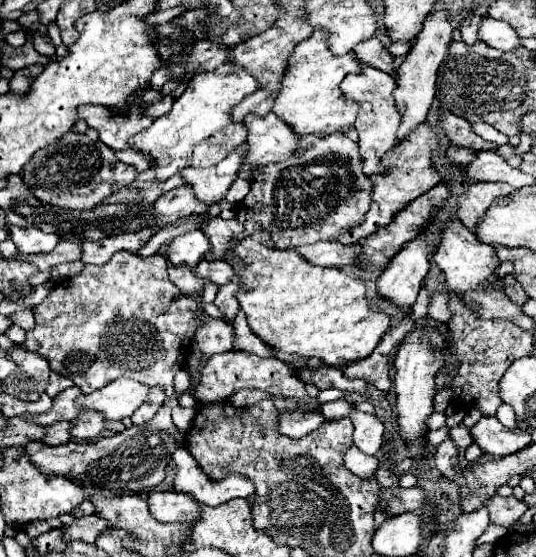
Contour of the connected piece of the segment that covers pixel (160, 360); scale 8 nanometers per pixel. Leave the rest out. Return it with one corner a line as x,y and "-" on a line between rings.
129,250
113,254
105,266
85,266
83,272
73,278
57,282
55,290
35,308
35,328
27,332
23,346
47,358
51,370
69,376
83,392
103,388
117,378
133,378
147,386
161,386
167,396
171,396
173,376
185,366
193,334
197,326
201,326
201,320
197,300
181,294
181,290
169,282
169,266
171,262
165,254
143,258

